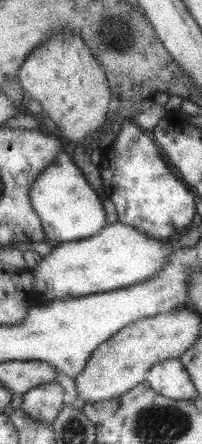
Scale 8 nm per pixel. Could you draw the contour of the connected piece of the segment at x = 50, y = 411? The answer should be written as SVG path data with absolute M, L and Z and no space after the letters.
M56 380L42 383L23 394L20 408L30 418L50 425L64 405L62 395L62 386Z

